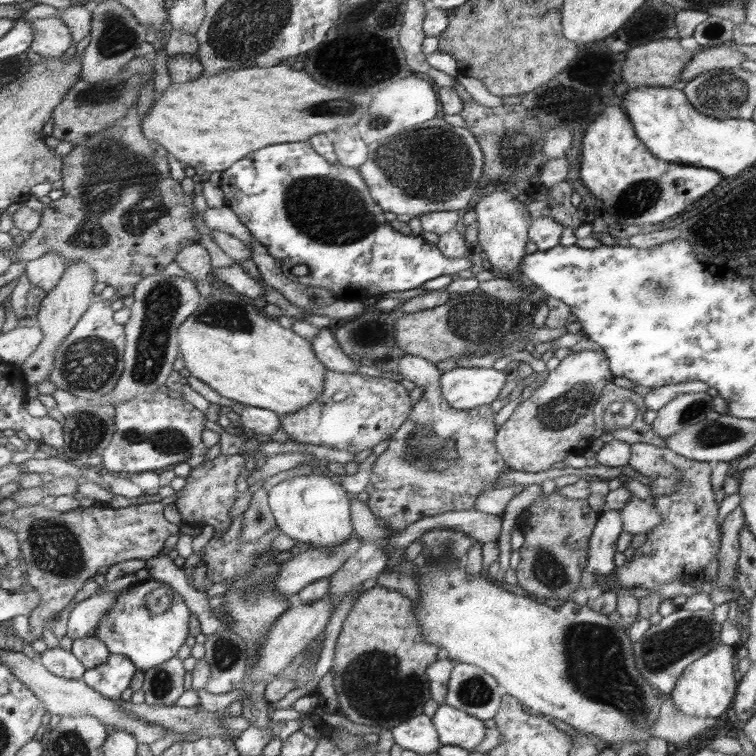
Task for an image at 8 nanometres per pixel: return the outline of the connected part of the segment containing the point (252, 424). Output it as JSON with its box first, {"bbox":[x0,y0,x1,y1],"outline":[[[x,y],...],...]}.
{"bbox":[230,403,280,434],"outline":[[[236,403],[230,406],[240,415],[240,427],[248,434],[276,434],[280,430],[279,416],[270,409]]]}

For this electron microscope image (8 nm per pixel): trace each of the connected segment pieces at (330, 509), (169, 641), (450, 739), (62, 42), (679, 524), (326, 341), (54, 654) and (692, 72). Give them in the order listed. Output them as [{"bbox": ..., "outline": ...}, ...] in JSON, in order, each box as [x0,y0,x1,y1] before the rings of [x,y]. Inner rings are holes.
[{"bbox":[269,475,352,551],"outline":[[[306,475],[288,478],[276,484],[269,492],[269,508],[280,531],[298,543],[310,541],[312,549],[336,551],[352,533],[350,500],[346,489],[328,475]]]},{"bbox":[94,579,192,671],"outline":[[[150,579],[138,582],[120,592],[115,596],[115,604],[111,610],[104,617],[100,617],[96,625],[94,636],[100,638],[111,653],[124,655],[142,671],[174,659],[180,646],[184,646],[188,638],[188,620],[192,616],[192,611],[188,610],[189,606],[182,602],[182,598],[175,591],[172,596],[172,607],[162,612],[161,615],[153,615],[146,608],[144,600],[146,595],[162,586],[160,581]]]},{"bbox":[431,703,486,752],"outline":[[[446,703],[440,704],[431,721],[441,745],[454,745],[472,752],[484,740],[486,726],[475,716]]]},{"bbox":[30,16,72,59],"outline":[[[57,16],[31,21],[33,40],[30,50],[43,59],[62,56],[72,45],[71,29]]]},{"bbox":[615,443,722,590],"outline":[[[634,443],[631,446],[631,458],[629,466],[638,472],[640,476],[648,478],[646,488],[650,488],[650,494],[654,497],[653,508],[659,511],[659,524],[646,534],[646,542],[634,552],[632,560],[626,560],[624,565],[618,566],[616,570],[615,588],[626,589],[643,588],[646,590],[658,590],[659,586],[668,582],[684,582],[688,585],[694,576],[698,576],[714,558],[719,554],[722,534],[720,526],[716,522],[718,518],[718,504],[716,494],[712,490],[712,466],[710,463],[690,460],[673,452],[668,448],[659,448],[656,444]]]},{"bbox":[312,327,358,373],"outline":[[[323,327],[312,339],[312,348],[328,369],[340,373],[358,373],[358,363],[340,348],[331,327]]]},{"bbox":[40,647,86,680],"outline":[[[61,647],[47,649],[41,654],[40,662],[44,664],[56,676],[68,680],[81,680],[86,669],[81,661],[72,651],[64,650]]]},{"bbox":[677,43,747,87],"outline":[[[734,43],[722,44],[721,46],[704,48],[703,51],[698,51],[687,68],[684,68],[682,80],[678,82],[677,87],[684,86],[686,82],[703,72],[740,67],[740,64],[747,60],[747,56],[739,52],[735,46]]]}]

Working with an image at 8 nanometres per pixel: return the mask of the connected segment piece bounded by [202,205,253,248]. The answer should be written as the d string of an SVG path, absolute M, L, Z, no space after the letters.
M227 205L221 208L207 207L202 216L210 230L218 229L222 232L227 232L230 236L244 241L246 246L250 248L250 242L252 242L253 238L252 233L230 207Z

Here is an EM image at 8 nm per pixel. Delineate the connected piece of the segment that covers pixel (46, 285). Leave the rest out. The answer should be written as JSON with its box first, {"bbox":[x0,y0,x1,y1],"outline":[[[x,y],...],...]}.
{"bbox":[25,251,66,294],"outline":[[[48,251],[40,259],[26,263],[25,271],[30,284],[42,287],[48,294],[48,291],[60,281],[66,266],[58,251]]]}

